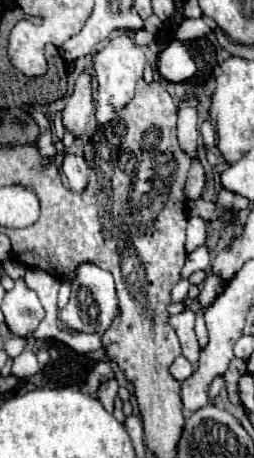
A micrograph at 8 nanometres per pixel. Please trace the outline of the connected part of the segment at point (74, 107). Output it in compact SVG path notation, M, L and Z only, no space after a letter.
M82 72L80 78L74 84L74 92L66 100L66 108L62 112L64 116L64 128L80 136L88 124L90 112L94 108L92 100L92 74Z

